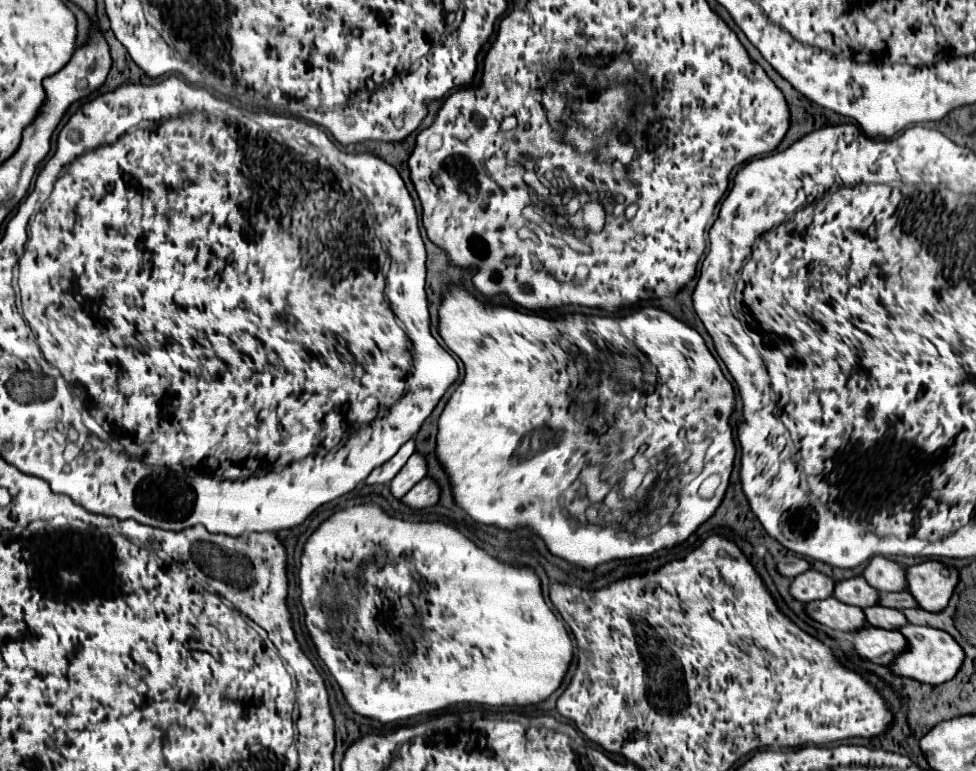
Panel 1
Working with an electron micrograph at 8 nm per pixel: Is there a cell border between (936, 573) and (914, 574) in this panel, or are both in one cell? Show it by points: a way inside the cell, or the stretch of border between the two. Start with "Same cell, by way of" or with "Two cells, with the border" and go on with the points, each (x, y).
Same cell, by way of (923, 570)

